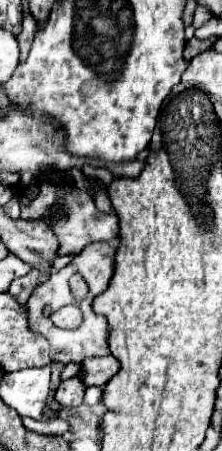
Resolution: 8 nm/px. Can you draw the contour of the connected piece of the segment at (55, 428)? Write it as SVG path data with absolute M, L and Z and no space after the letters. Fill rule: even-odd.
M46 408L44 413L46 414L46 420L32 420L30 417L24 418L24 426L28 430L34 430L34 432L40 432L40 434L66 434L66 422L56 416L54 412Z

